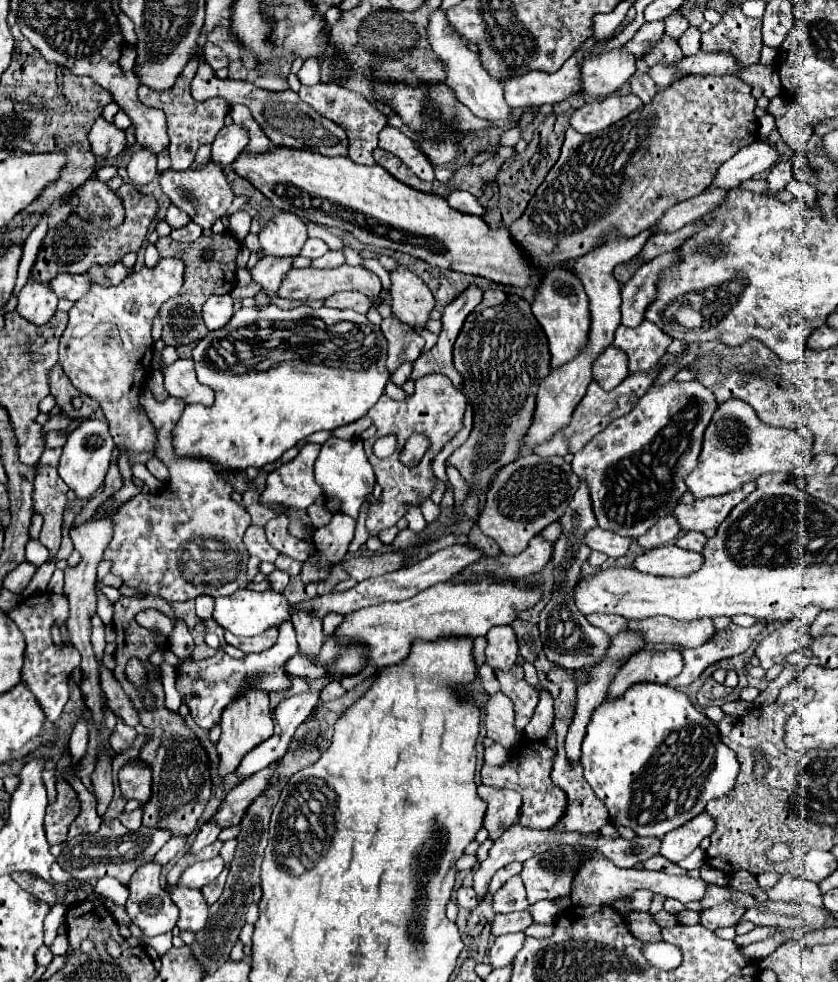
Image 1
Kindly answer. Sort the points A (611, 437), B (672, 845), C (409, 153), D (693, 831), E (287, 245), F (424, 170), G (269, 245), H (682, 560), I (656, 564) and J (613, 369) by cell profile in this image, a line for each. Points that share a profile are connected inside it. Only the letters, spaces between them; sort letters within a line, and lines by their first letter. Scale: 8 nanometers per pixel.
A
B D
C F
E G
H I
J

